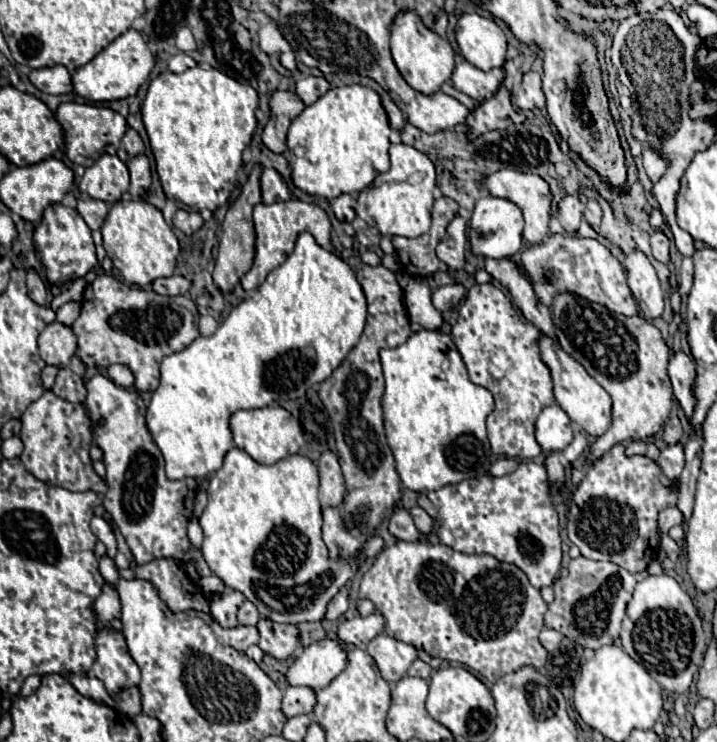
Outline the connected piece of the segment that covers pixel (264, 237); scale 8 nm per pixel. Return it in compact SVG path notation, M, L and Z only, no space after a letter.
M297 199L279 201L279 203L273 203L273 205L259 203L253 209L253 223L255 223L255 261L253 261L253 267L247 271L247 275L241 279L241 285L243 285L245 291L257 289L263 283L263 279L287 259L287 255L293 251L295 239L303 231L311 233L323 249L331 249L329 217L315 203L303 203L303 201L297 201Z

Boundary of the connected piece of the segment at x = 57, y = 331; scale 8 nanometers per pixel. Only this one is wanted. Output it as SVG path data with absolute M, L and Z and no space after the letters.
M57 321L49 323L39 335L39 357L53 367L67 367L69 359L75 355L77 339L71 327L65 327Z

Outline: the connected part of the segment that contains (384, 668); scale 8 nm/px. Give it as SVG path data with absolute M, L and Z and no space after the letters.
M379 633L367 643L367 653L375 659L381 677L387 683L397 683L407 673L409 665L417 659L415 647L397 641L385 633Z

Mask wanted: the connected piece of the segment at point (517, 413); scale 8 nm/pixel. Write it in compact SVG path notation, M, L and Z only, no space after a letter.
M487 283L487 285L473 285L467 291L459 307L459 319L451 329L451 337L463 357L463 363L467 365L469 379L489 389L495 397L495 411L487 417L491 451L495 455L517 457L517 459L533 459L541 455L541 447L535 439L535 419L539 411L551 405L555 399L551 389L551 373L549 373L549 367L543 363L541 351L539 351L539 329L517 315L511 299L499 287L495 287L493 283Z

